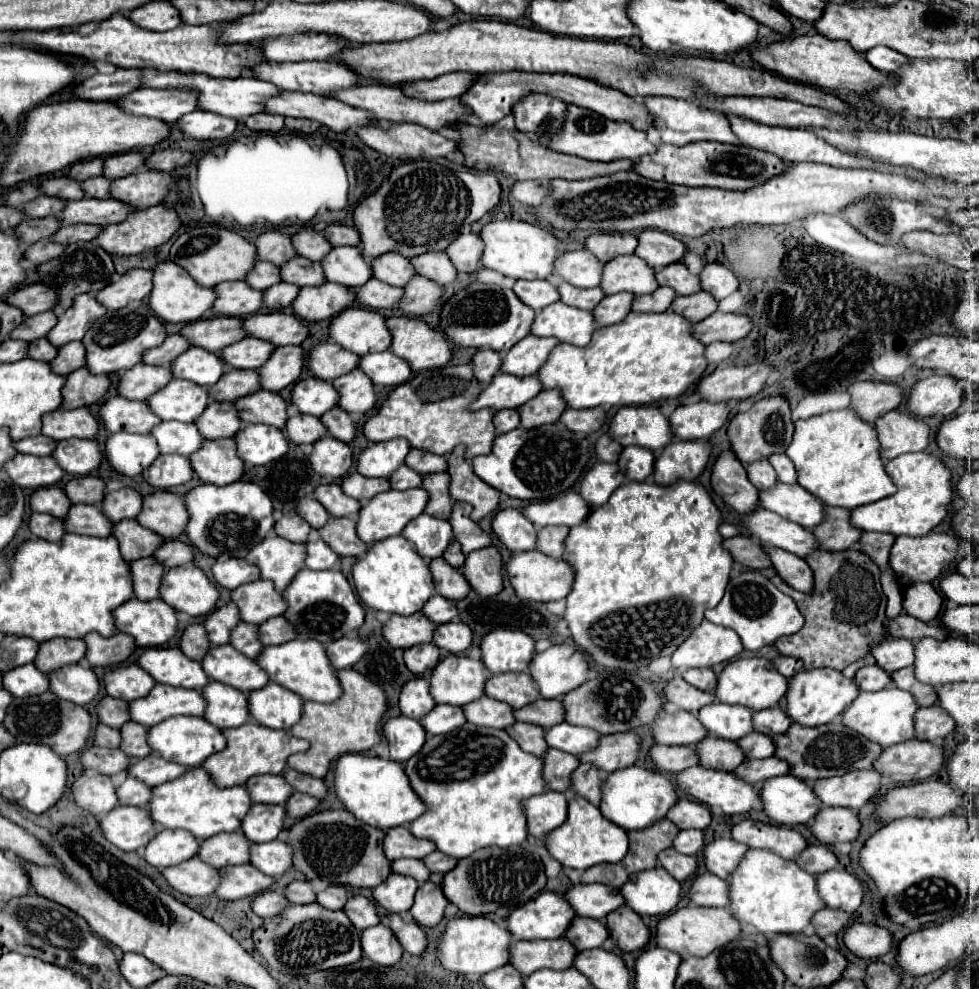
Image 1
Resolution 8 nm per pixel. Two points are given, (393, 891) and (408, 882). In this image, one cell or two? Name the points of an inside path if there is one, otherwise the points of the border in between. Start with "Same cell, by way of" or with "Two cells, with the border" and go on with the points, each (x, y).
Same cell, by way of (393, 890)

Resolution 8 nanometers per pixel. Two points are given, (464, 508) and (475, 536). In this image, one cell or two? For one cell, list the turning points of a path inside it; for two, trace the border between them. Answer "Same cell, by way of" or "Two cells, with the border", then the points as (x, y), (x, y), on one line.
Same cell, by way of (457, 515), (460, 522)

